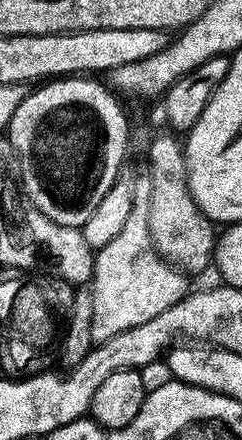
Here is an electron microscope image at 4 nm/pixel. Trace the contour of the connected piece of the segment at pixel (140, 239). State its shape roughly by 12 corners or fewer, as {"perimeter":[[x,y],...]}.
{"perimeter":[[152,178],[134,183],[124,232],[94,259],[92,340],[108,342],[184,301],[160,257]]}

